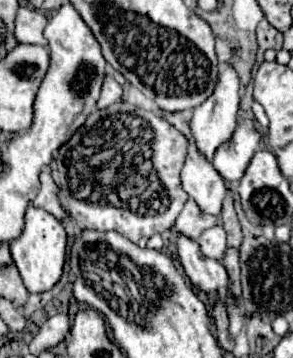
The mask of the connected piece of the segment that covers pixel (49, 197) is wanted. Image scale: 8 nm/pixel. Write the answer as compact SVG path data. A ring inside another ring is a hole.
M42 172L40 182L42 182L42 188L40 188L40 192L38 192L38 196L34 198L34 202L32 202L32 204L34 204L34 206L44 208L46 212L50 212L50 214L52 214L52 216L56 216L58 220L62 220L62 216L64 216L64 208L60 206L58 196L56 196L56 192L58 192L56 182L50 178L50 174L48 174L48 172Z

